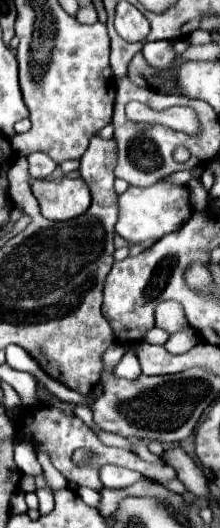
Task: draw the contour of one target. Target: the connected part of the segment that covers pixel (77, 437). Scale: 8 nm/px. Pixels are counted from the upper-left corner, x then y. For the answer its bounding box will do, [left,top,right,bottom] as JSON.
[19,405,177,491]

